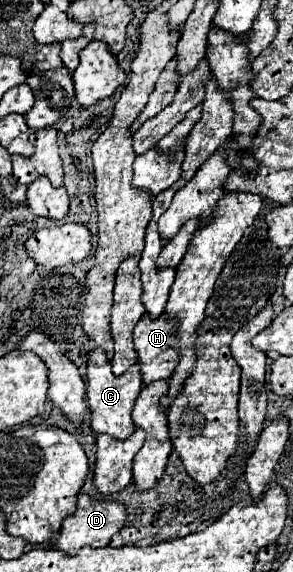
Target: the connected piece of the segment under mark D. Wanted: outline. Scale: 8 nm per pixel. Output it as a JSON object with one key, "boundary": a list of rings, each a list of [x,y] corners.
{"boundary":[[[86,492],[78,494],[78,508],[74,516],[68,516],[62,524],[62,530],[58,532],[58,540],[52,542],[56,550],[68,552],[74,556],[82,546],[92,546],[92,548],[104,548],[110,544],[110,538],[124,526],[126,522],[126,508],[122,502],[116,500],[98,500],[88,496]]]}

